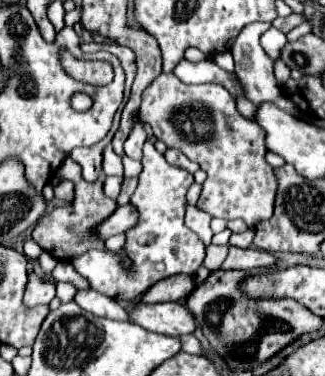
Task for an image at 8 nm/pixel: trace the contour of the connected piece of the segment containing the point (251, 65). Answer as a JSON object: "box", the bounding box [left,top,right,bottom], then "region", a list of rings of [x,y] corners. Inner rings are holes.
{"box":[231,23,297,115],"region":[[[251,23],[251,25],[247,25],[247,27],[239,33],[239,37],[237,37],[237,41],[235,41],[233,49],[231,49],[233,59],[235,59],[235,75],[237,75],[237,77],[241,79],[241,83],[245,85],[247,99],[253,101],[257,107],[259,107],[259,103],[273,103],[273,105],[277,105],[279,109],[283,109],[283,111],[295,115],[295,113],[297,113],[295,103],[291,103],[291,101],[283,95],[283,91],[279,89],[277,79],[275,79],[275,75],[273,75],[273,61],[265,55],[265,51],[263,51],[261,45],[259,45],[261,35],[263,35],[269,27],[271,27],[269,23]]]}

